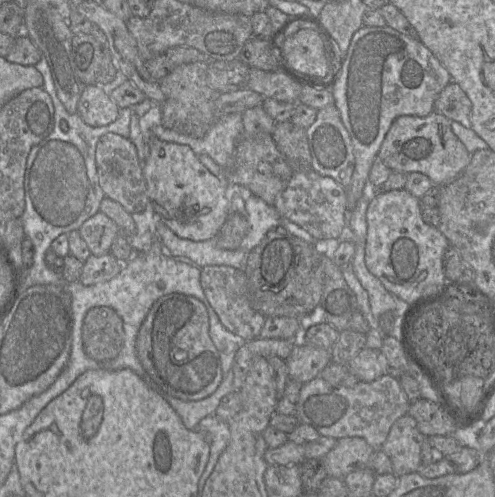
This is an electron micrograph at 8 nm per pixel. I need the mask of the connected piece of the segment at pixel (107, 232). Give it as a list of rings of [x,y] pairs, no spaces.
[[[98,211],[81,225],[79,233],[91,254],[101,256],[110,253],[111,245],[120,235],[120,230],[113,220]]]

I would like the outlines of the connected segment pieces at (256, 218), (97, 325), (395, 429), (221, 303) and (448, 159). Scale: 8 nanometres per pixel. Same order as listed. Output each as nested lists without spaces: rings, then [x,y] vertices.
[[[242,187],[239,191],[245,200],[249,222],[249,232],[241,245],[246,253],[255,247],[269,230],[277,226],[282,226],[295,235],[304,235],[298,225],[281,216],[272,205],[252,194],[250,190]]]
[[[107,306],[90,309],[83,320],[82,342],[85,354],[97,362],[116,358],[124,344],[121,317]]]
[[[406,414],[394,422],[380,448],[390,458],[394,475],[399,477],[419,471],[425,438],[410,415]]]
[[[224,265],[205,266],[201,268],[200,283],[208,302],[225,328],[245,341],[259,338],[266,317],[252,307],[244,270]]]
[[[433,111],[426,117],[400,116],[390,126],[378,152],[378,158],[392,171],[422,173],[435,186],[456,178],[470,163],[471,155],[451,129],[452,120]]]

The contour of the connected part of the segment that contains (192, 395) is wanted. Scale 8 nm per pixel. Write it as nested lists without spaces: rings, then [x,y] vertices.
[[[171,293],[156,300],[140,326],[136,349],[145,371],[173,397],[201,400],[213,394],[222,382],[220,355],[209,335],[208,311],[193,296]]]

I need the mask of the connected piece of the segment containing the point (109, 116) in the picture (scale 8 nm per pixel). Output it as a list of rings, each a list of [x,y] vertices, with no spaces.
[[[85,86],[82,90],[77,114],[90,127],[107,126],[116,121],[120,108],[98,86]]]

